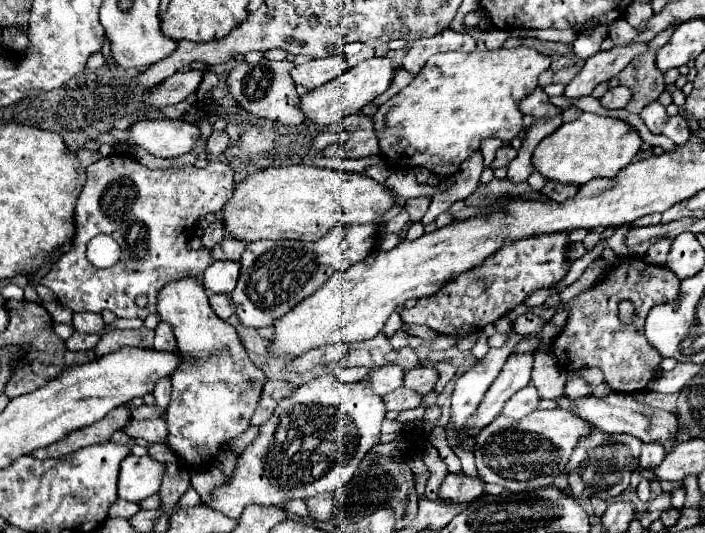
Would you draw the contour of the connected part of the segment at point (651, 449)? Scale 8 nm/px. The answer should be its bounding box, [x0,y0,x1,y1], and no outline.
[640,444,666,470]

